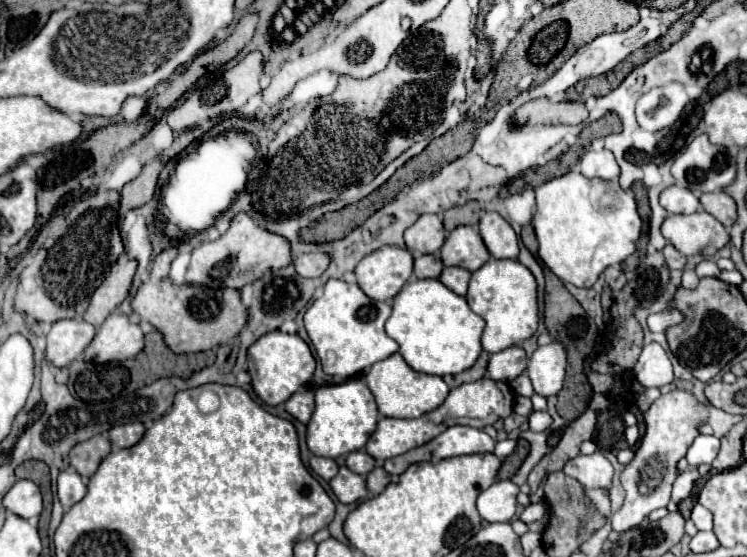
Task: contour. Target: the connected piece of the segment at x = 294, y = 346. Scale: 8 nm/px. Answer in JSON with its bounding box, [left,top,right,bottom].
[247,331,315,405]

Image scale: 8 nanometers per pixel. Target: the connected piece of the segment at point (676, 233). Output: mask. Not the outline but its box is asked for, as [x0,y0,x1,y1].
[661,209,729,257]

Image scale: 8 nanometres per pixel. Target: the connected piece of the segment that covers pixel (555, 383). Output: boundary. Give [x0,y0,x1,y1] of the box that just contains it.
[527,341,567,397]

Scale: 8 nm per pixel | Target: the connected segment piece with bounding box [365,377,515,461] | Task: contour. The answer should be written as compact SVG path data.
M483 377L473 383L463 383L449 391L443 405L439 405L437 409L433 409L417 419L381 417L377 421L377 429L369 437L365 449L375 461L385 461L385 459L403 455L409 449L425 445L427 441L435 439L439 433L443 433L445 429L449 429L453 425L469 425L469 427L477 427L477 429L483 429L485 425L493 425L497 419L505 419L513 413L513 401L515 401L515 393L511 391L511 387L507 383L493 381L489 377Z

